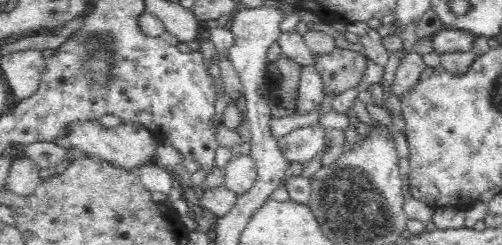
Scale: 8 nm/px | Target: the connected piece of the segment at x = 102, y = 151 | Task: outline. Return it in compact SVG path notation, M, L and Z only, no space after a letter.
M94 118L92 120L70 121L70 124L63 128L61 142L67 146L76 147L90 156L98 156L104 161L132 172L136 166L140 166L144 162L155 161L154 152L156 152L160 141L149 129L140 124L123 122L119 126L110 128L110 126L102 126L100 120Z

